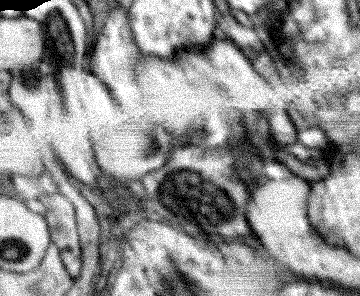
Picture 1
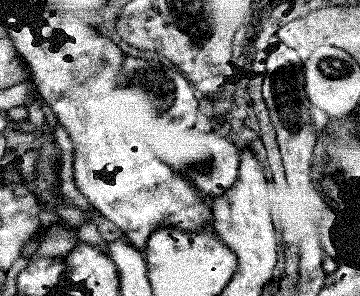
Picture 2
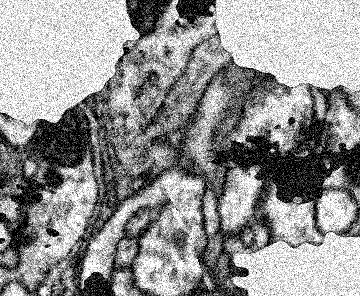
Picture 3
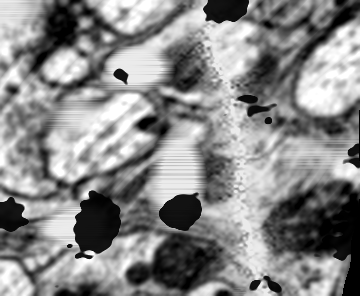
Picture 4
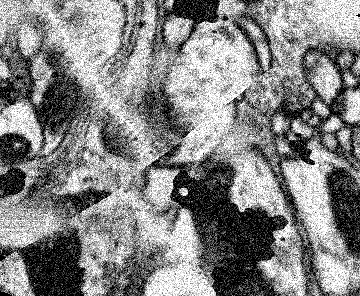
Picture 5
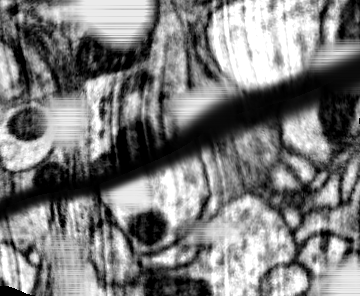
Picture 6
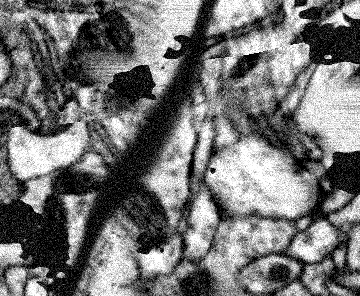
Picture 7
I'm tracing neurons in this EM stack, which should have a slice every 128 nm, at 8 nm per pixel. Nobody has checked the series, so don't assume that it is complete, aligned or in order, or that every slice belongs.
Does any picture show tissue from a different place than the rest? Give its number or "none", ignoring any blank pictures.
none

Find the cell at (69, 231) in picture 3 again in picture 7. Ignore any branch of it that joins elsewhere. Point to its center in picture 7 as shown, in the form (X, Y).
(59, 201)

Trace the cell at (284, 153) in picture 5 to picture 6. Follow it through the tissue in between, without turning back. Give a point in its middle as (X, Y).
(305, 171)

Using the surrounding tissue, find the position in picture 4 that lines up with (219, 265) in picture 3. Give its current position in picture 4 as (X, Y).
(42, 79)

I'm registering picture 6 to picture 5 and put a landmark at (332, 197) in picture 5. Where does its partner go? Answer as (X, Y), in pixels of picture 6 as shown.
(322, 138)

